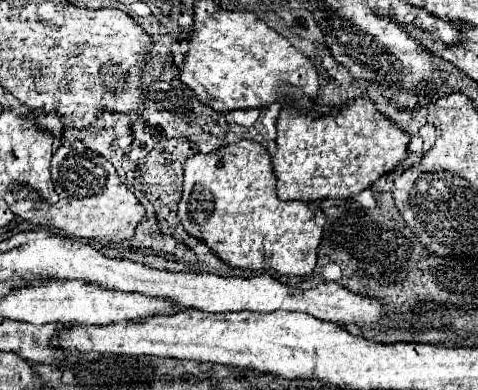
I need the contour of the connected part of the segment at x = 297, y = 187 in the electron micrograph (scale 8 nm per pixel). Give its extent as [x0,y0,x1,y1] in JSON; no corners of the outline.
[272,98,410,202]

